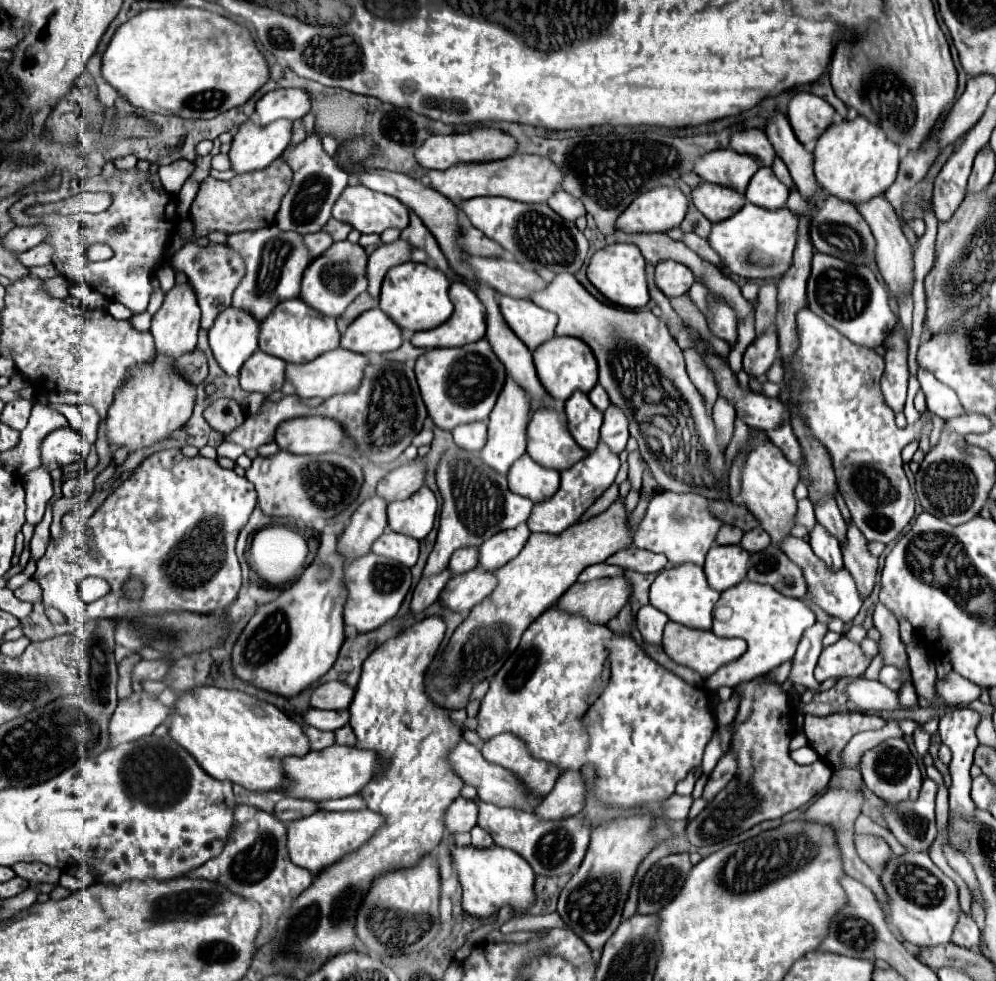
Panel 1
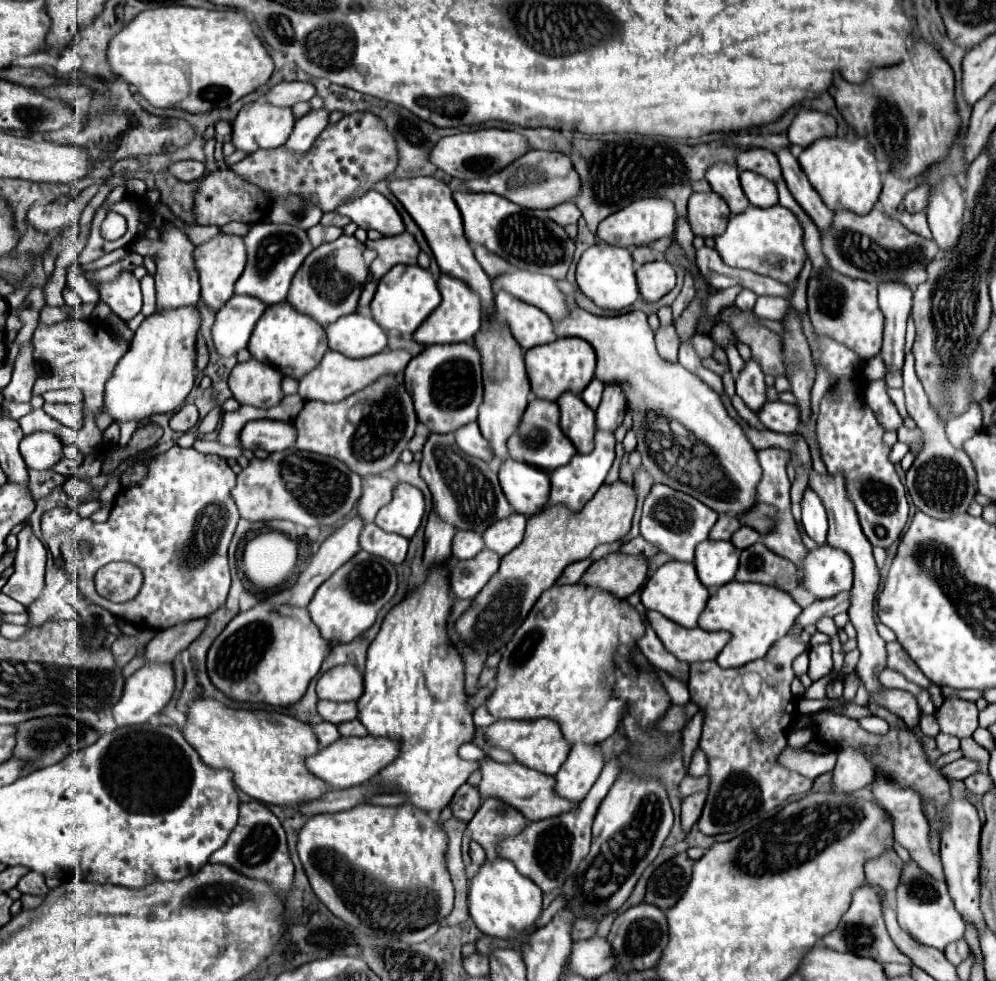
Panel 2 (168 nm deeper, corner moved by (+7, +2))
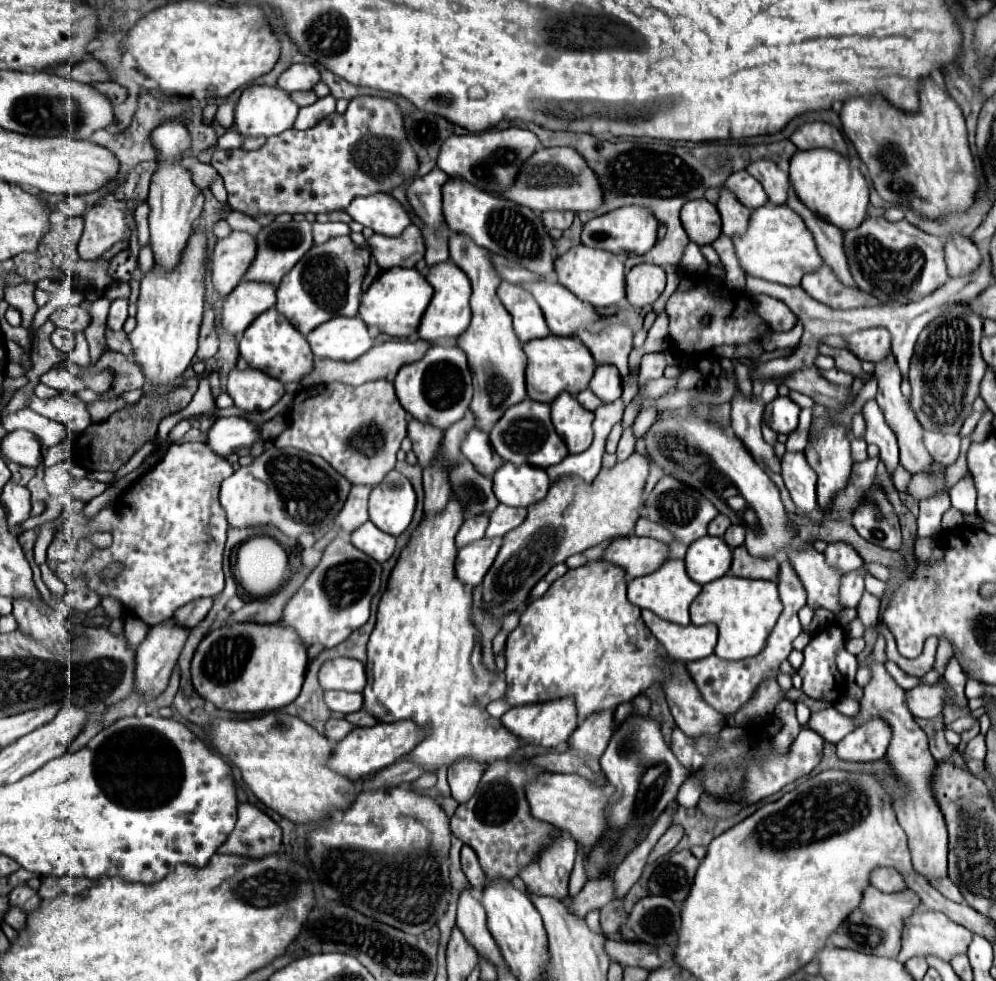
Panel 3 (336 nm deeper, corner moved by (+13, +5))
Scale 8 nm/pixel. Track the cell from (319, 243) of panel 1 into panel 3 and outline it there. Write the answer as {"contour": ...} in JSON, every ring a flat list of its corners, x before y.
{"contour":[[313,223,313,239,315,243,325,243,331,237,339,237,339,235,349,235,351,229,345,223]]}

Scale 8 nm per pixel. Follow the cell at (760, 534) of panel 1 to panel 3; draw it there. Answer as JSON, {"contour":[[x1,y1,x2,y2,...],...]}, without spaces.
{"contour":[[731,525,731,527,725,531,723,539,725,539,725,543,727,543,731,549,735,549,735,547,743,545,743,541,745,541,745,529,743,529,741,525]]}

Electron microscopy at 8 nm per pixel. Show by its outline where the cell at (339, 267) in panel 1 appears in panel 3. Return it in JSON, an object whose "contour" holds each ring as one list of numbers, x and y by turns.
{"contour":[[335,237,323,245,313,245,277,287,277,309,303,335,307,335,317,325,333,317,339,315,355,317,363,293,361,291,363,275,365,275,365,263,349,237]]}

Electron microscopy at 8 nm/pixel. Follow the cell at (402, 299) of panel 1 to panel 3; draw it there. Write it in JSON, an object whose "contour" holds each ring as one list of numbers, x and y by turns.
{"contour":[[393,267,389,271,383,271,363,293,359,315,367,327,377,327,381,333,387,333,391,337,413,337,431,297,433,287,417,269]]}

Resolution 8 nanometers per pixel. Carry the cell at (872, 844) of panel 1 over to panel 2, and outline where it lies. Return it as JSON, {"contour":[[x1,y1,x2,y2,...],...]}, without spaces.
{"contour":[[895,850,885,852,879,858,873,858,865,864,865,876,871,886,883,888,887,894,893,894,899,886,899,872,903,872,903,860,895,854]]}

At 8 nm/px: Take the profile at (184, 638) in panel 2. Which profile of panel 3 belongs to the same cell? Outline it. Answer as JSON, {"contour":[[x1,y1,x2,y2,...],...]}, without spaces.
{"contour":[[201,599,201,601,193,601,181,609,177,609,177,613,173,613,173,621,185,629,193,629,195,625,199,625,205,615,211,609,211,599]]}

